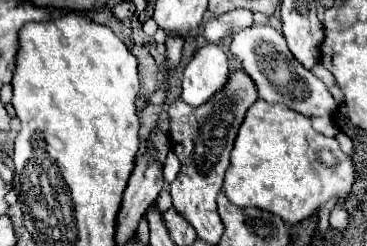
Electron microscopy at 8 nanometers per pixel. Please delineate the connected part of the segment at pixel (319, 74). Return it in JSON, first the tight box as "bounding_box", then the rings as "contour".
{"bounding_box":[312,64,336,88],"contour":[[[316,64],[316,66],[312,68],[312,74],[314,74],[316,78],[320,78],[328,88],[332,88],[332,86],[336,84],[336,82],[334,82],[334,76],[332,76],[332,74],[322,66],[322,64]]]}

